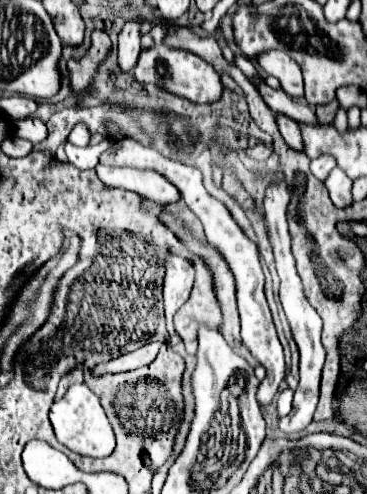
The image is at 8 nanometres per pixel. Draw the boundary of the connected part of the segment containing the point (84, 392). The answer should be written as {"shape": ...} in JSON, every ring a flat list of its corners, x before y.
{"shape":[[71,385,63,399,55,401,49,413,57,441,67,449,87,457,107,457,115,449,115,435,111,423,99,403,99,397,87,385]]}

